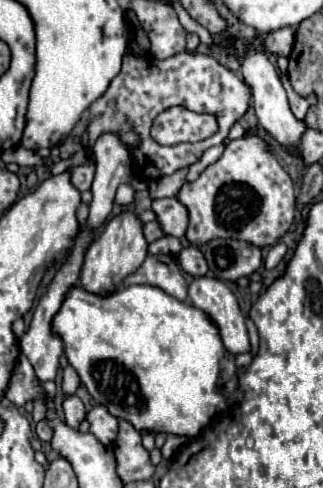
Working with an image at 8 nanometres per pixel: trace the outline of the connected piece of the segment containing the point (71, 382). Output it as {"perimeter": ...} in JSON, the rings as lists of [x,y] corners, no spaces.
{"perimeter":[[[69,365],[69,367],[63,369],[63,393],[65,393],[65,395],[73,395],[77,387],[79,387],[79,375],[77,375],[75,369]]]}

